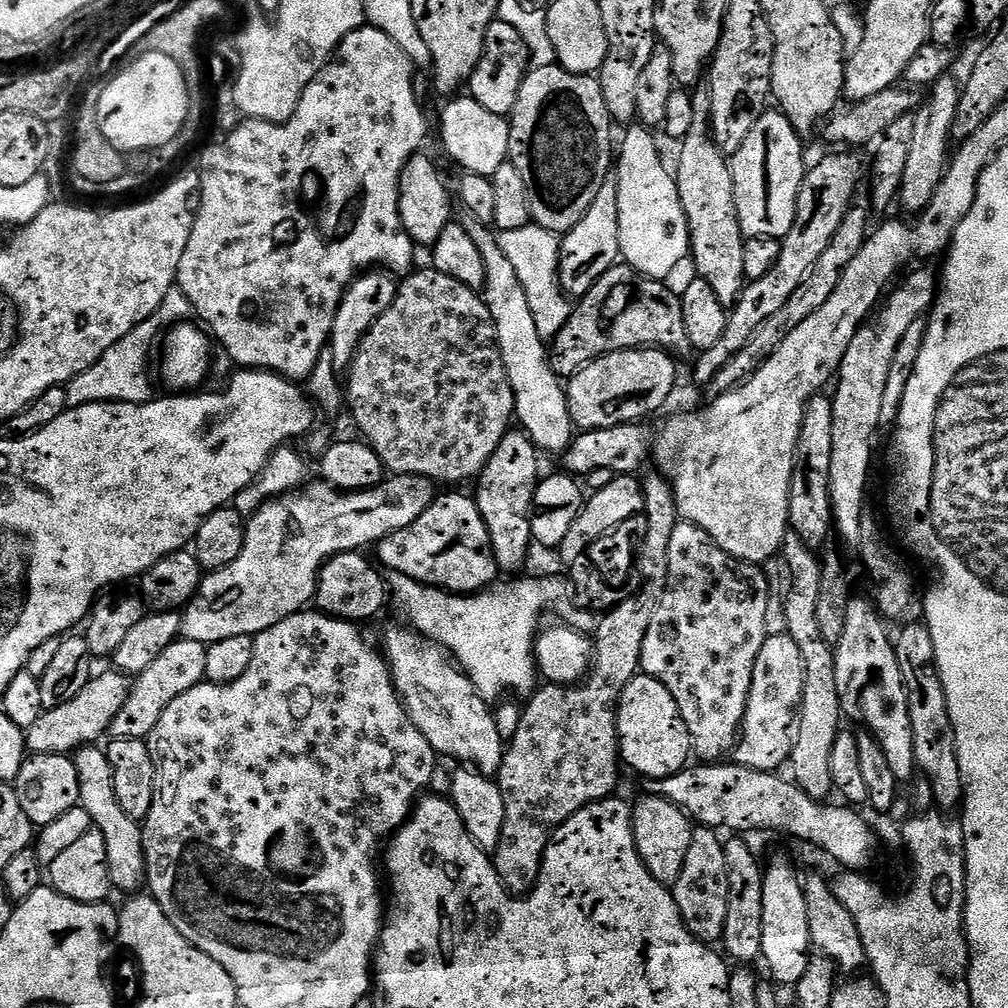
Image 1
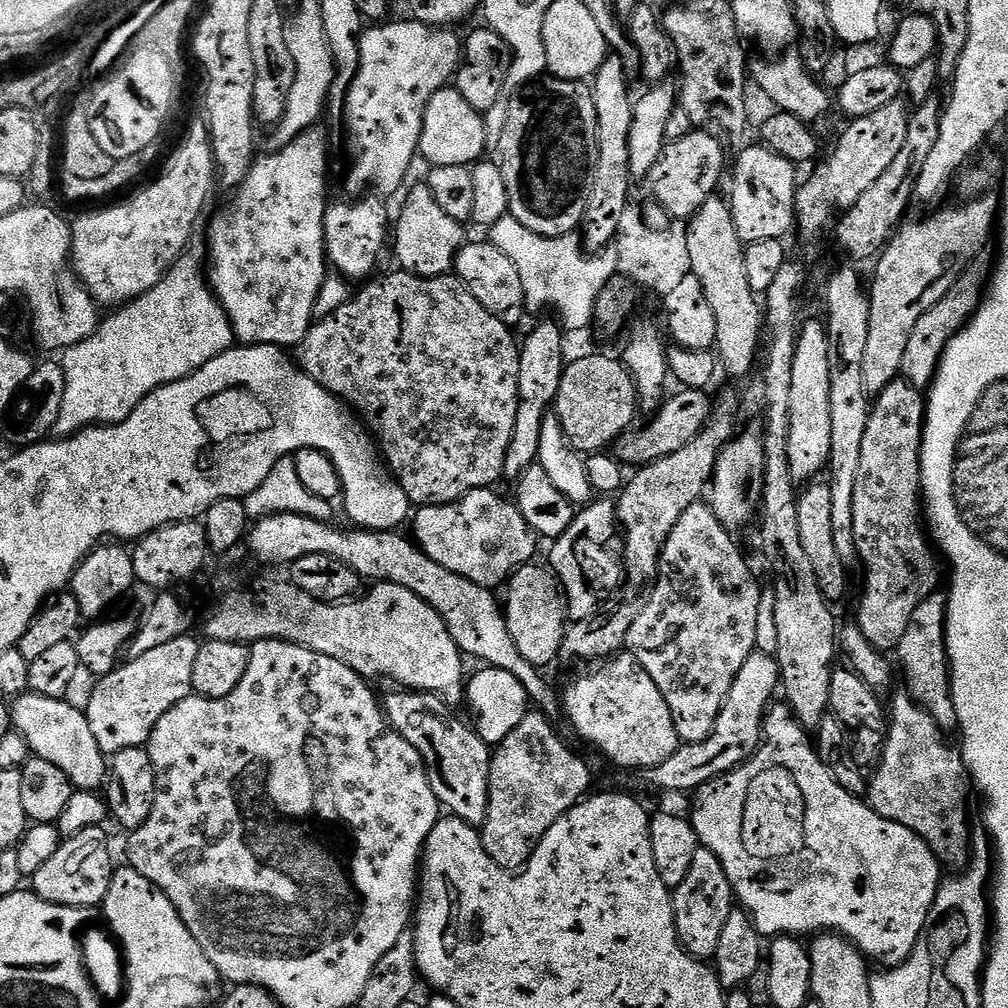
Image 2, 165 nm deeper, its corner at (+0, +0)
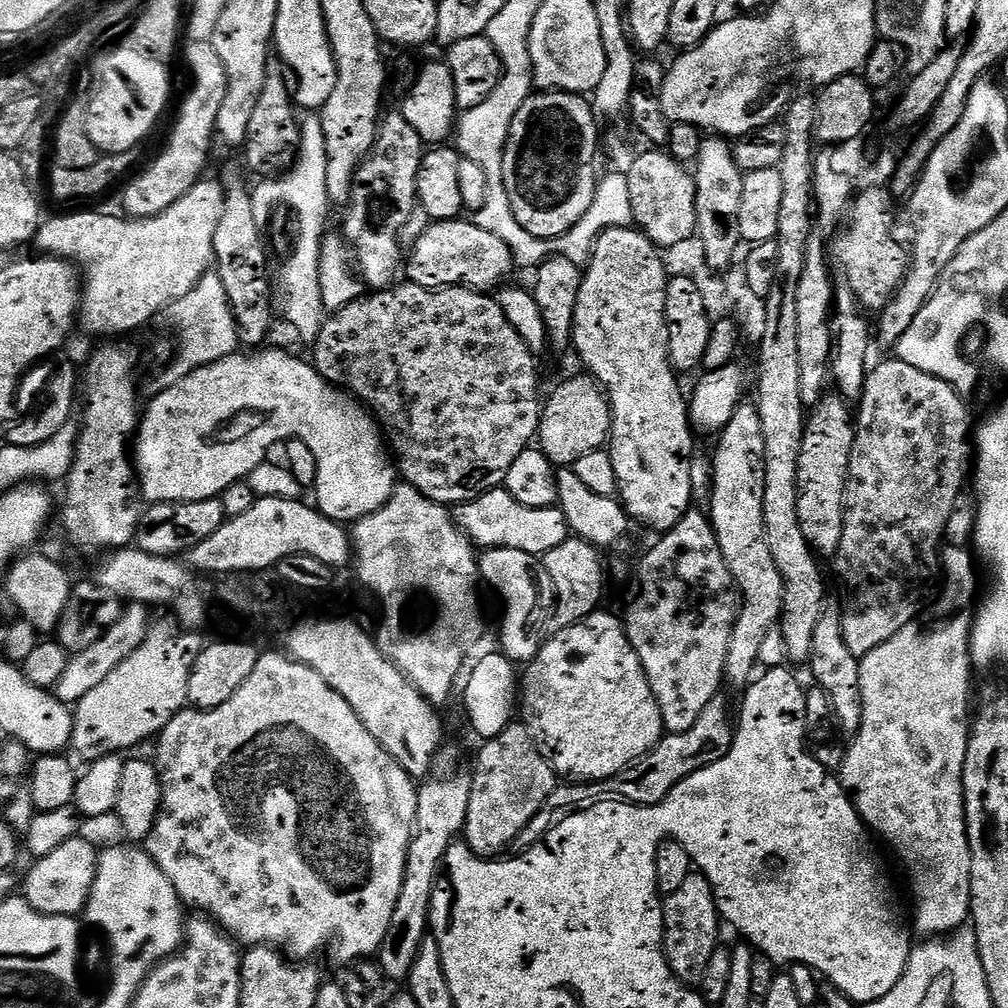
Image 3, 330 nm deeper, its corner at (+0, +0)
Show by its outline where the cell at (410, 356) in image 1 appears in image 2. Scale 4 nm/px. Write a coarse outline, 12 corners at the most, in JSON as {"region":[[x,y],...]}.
{"region":[[454,274],[365,283],[298,367],[413,505],[504,476],[520,344]]}

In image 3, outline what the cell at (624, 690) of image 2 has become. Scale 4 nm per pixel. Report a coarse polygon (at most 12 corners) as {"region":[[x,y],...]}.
{"region":[[621,617],[553,632],[518,712],[557,777],[617,776],[665,735]]}

